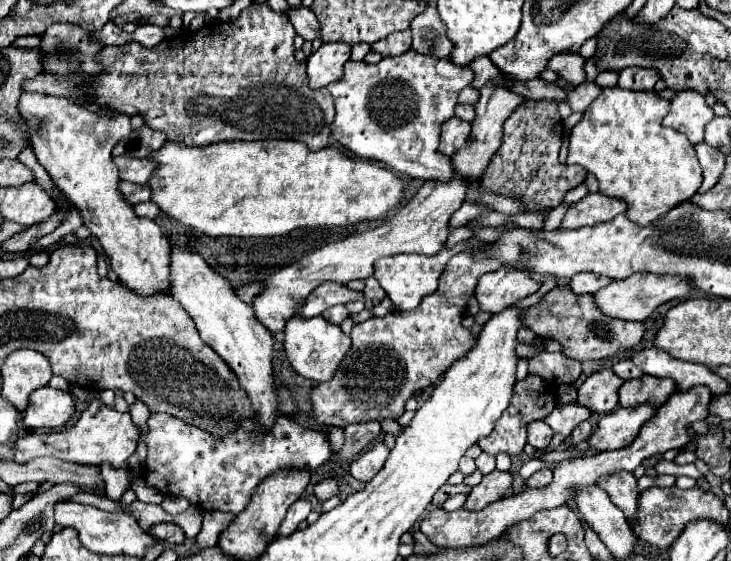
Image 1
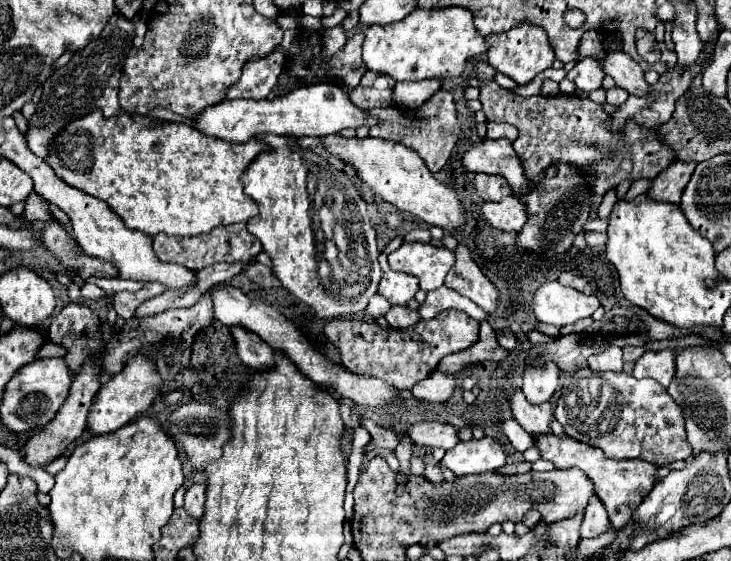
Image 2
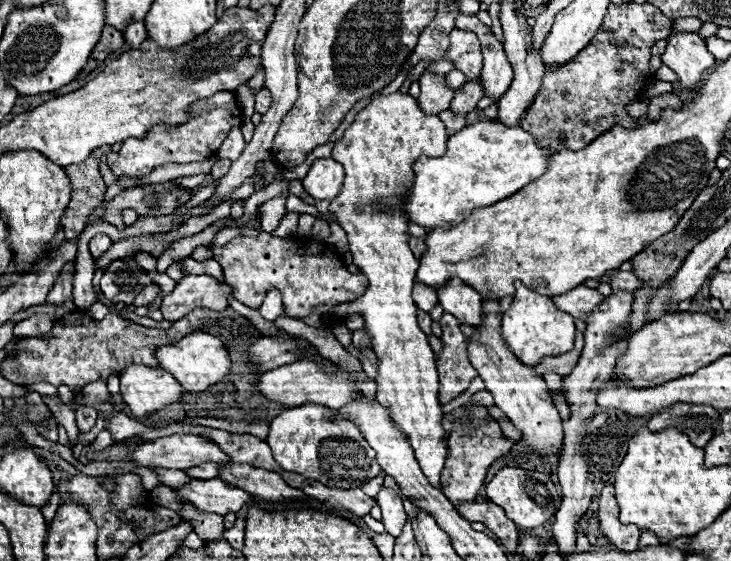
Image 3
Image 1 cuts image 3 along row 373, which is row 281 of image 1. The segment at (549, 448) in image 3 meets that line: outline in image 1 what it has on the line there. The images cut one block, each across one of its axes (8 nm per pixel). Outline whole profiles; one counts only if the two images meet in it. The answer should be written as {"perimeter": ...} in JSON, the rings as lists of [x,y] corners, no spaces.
{"perimeter":[[[502,266],[496,272],[484,274],[476,284],[476,300],[482,312],[498,314],[518,300],[534,294],[540,288],[524,270],[514,270],[510,266]]]}

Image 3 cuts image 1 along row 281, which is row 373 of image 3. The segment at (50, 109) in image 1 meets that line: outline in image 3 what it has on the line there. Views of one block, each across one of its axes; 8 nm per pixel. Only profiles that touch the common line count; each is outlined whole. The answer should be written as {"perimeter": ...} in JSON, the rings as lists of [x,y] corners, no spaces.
{"perimeter":[[[132,364],[120,374],[120,394],[134,418],[178,402],[182,390],[174,376],[162,368]]]}

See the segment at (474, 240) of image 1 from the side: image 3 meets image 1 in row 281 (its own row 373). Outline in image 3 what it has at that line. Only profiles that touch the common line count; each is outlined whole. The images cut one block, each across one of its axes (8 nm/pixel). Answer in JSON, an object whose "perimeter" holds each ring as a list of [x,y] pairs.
{"perimeter":[[[388,94],[388,96],[374,96],[372,102],[356,114],[352,126],[344,132],[344,136],[336,142],[332,150],[332,160],[344,166],[346,180],[340,190],[340,194],[330,202],[328,210],[338,218],[338,224],[346,230],[350,252],[354,256],[354,264],[360,268],[360,272],[368,278],[366,292],[346,304],[334,306],[328,314],[334,318],[344,318],[352,312],[360,312],[364,316],[364,330],[368,332],[372,340],[372,350],[378,356],[378,376],[376,376],[376,400],[388,410],[390,420],[402,430],[414,450],[414,456],[430,480],[434,488],[440,490],[440,474],[444,468],[444,460],[448,454],[448,448],[444,444],[446,430],[442,428],[442,404],[438,402],[438,372],[436,372],[436,360],[432,354],[432,348],[428,344],[428,336],[418,328],[416,310],[412,298],[414,278],[420,262],[416,260],[412,248],[410,248],[410,234],[408,234],[408,214],[404,212],[404,198],[412,190],[414,180],[414,162],[420,156],[438,158],[446,152],[446,128],[440,122],[438,116],[428,116],[418,108],[416,98],[408,94]]]}

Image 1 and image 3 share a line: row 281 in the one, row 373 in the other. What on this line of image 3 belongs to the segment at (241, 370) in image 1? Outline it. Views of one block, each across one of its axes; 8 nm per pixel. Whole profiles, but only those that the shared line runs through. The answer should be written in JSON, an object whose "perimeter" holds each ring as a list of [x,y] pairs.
{"perimeter":[[[206,332],[186,334],[182,340],[178,340],[174,344],[160,346],[154,354],[158,358],[160,368],[170,372],[188,392],[202,392],[208,386],[220,382],[230,372],[230,356],[228,356],[224,344],[220,342],[220,338],[206,334]]]}

